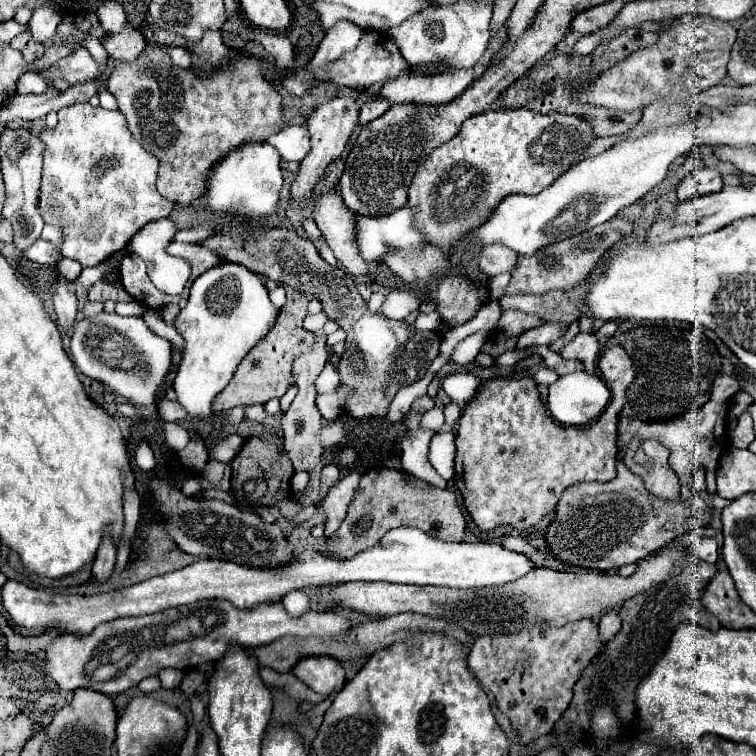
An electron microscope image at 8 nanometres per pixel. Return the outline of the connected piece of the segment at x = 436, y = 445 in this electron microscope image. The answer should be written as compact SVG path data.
M436 433L432 437L429 447L428 459L436 469L436 473L450 481L455 475L455 435L454 433Z

